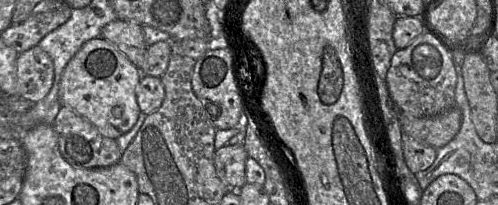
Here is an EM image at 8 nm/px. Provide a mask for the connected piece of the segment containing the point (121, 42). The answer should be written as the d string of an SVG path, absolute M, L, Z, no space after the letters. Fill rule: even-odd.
M117 19L103 27L101 37L114 45L140 70L148 47L144 40L142 25Z

